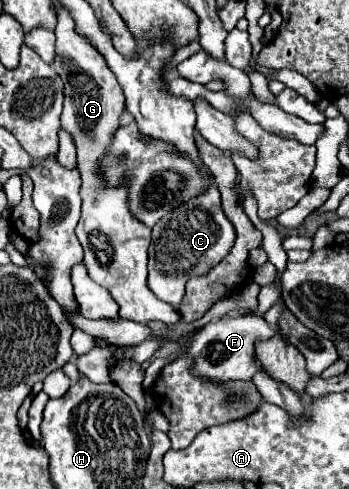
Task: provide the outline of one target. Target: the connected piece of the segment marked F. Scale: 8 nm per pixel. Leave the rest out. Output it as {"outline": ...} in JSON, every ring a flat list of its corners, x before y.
{"outline":[[275,283,263,285,259,293,259,309,249,317,221,317,219,321,207,323,197,335,193,335,189,351,185,355,195,359,193,373,207,377,211,381,231,381,231,379,251,379,261,367,255,359,255,343,271,339,275,331,261,319,261,315,279,301,281,293]]}

